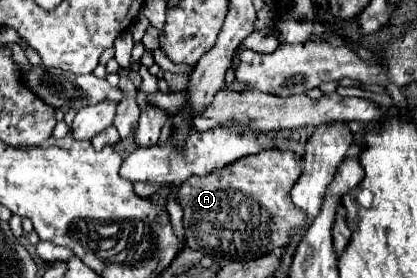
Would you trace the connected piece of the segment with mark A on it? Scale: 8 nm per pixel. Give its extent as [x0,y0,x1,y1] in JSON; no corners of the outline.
[175,149,305,261]

